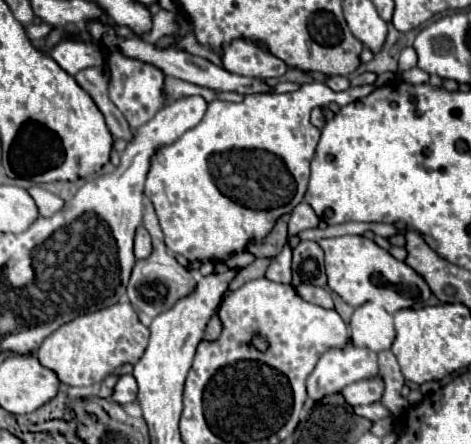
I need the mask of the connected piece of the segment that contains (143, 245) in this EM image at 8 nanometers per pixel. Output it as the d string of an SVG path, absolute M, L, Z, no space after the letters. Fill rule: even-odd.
M140 226L136 230L136 236L134 236L134 256L136 258L146 258L152 250L152 244L150 244L150 234L146 232L144 226Z

